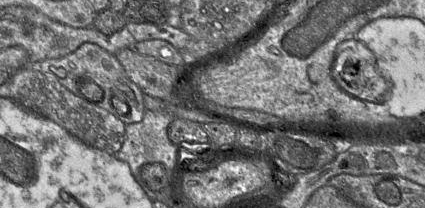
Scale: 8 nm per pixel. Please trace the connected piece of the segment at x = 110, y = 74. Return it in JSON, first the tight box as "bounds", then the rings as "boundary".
{"bounds":[24,43,145,124],"boundary":[[[84,43],[74,52],[55,59],[27,62],[24,66],[45,75],[55,75],[56,80],[74,95],[101,107],[124,124],[138,123],[145,113],[144,93],[127,76],[115,55],[94,43]]]}

